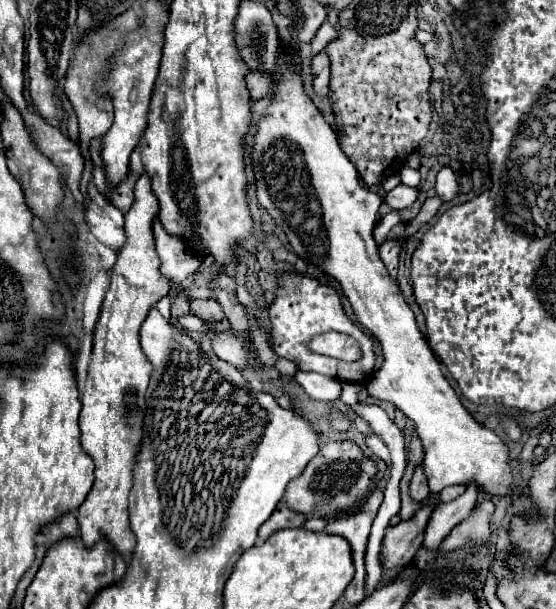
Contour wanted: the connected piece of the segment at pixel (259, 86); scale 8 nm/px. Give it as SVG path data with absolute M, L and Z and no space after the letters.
M250 71L246 75L246 83L248 83L250 95L252 95L254 101L268 97L272 93L274 85L276 85L274 77L270 73L266 73L266 71Z

